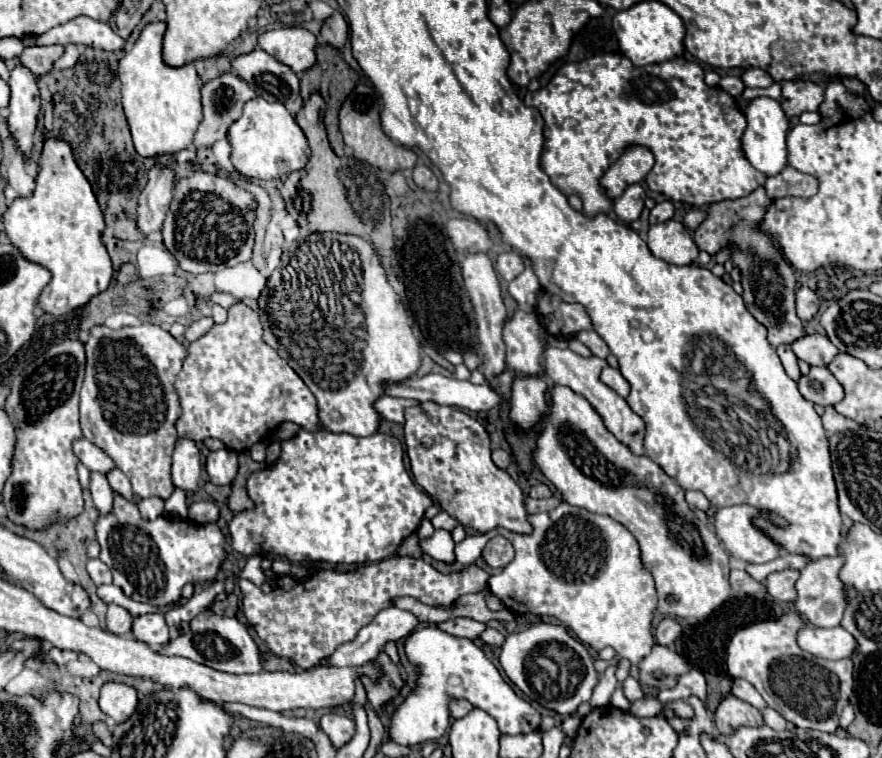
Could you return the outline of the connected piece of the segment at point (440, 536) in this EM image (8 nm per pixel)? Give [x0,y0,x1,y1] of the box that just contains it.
[420,530,454,562]

